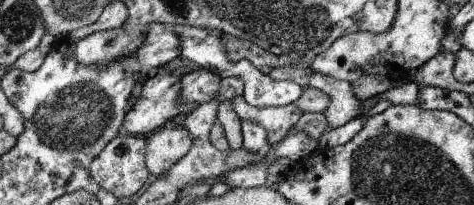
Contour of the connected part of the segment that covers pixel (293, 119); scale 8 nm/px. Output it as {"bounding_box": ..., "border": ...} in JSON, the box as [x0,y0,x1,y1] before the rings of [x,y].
{"bounding_box":[234,97,302,147],"border":[[[234,97],[234,113],[240,117],[240,121],[250,121],[268,133],[268,147],[280,143],[286,133],[298,123],[302,117],[302,111],[296,105],[286,105],[286,107],[248,107],[248,103],[242,97]]]}

